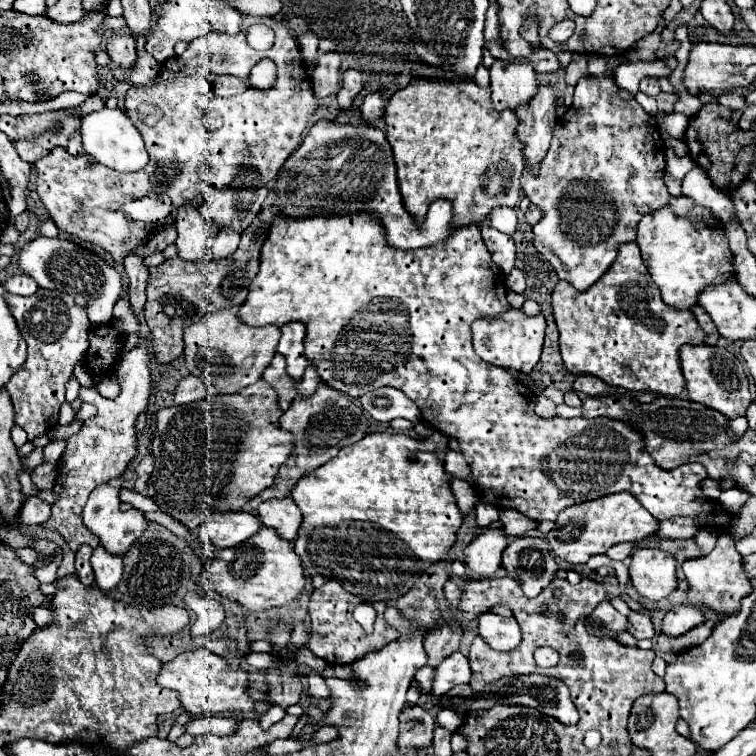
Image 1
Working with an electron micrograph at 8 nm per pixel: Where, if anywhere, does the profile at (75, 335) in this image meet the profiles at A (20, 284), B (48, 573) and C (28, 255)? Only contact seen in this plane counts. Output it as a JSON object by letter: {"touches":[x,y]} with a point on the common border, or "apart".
{"A":{"touches":[23,295]},"B":"apart","C":{"touches":[73,299]}}

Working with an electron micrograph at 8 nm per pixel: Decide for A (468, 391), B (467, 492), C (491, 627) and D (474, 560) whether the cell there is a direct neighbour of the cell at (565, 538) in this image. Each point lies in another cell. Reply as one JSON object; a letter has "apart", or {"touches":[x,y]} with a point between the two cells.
{"A":{"touches":[609,494]},"B":"apart","C":"apart","D":"apart"}

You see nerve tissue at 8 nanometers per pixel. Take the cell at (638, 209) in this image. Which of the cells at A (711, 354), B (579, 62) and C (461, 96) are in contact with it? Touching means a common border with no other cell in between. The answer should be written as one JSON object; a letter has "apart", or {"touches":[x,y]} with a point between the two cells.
{"A":"apart","B":{"touches":[580,78]},"C":{"touches":[520,177]}}

